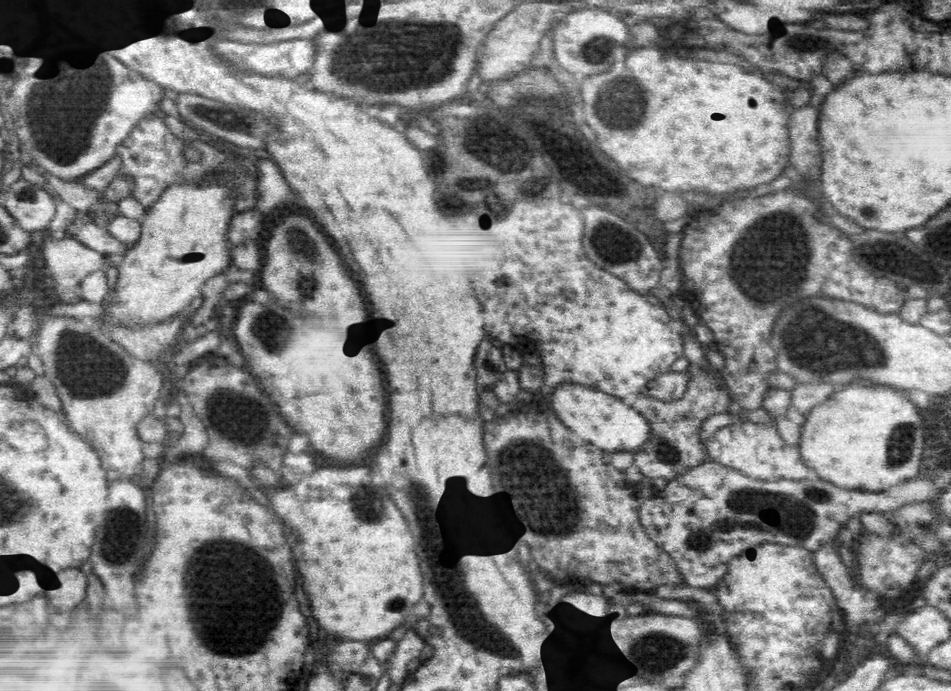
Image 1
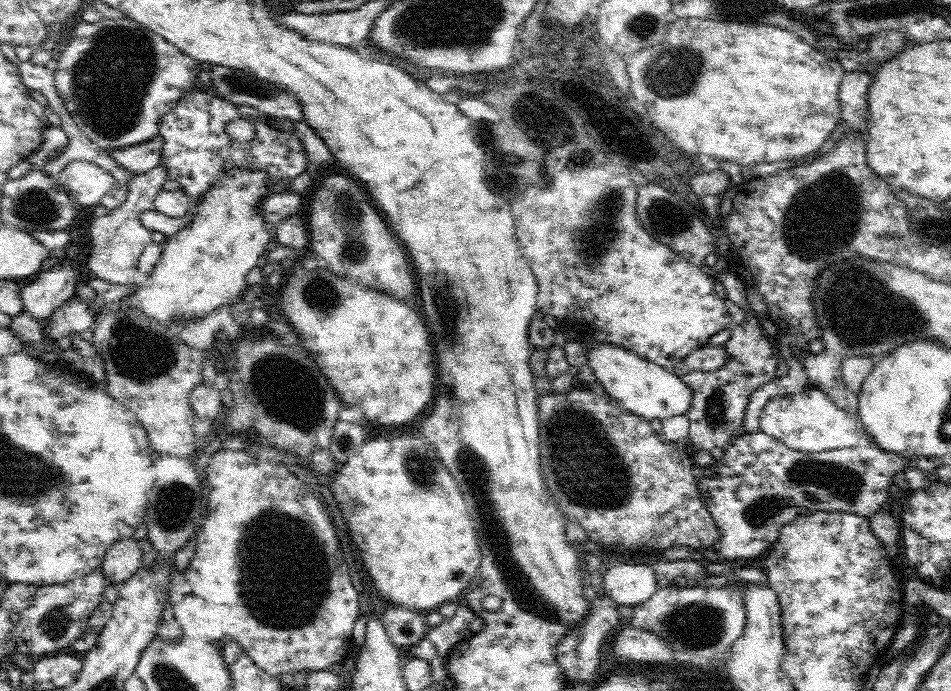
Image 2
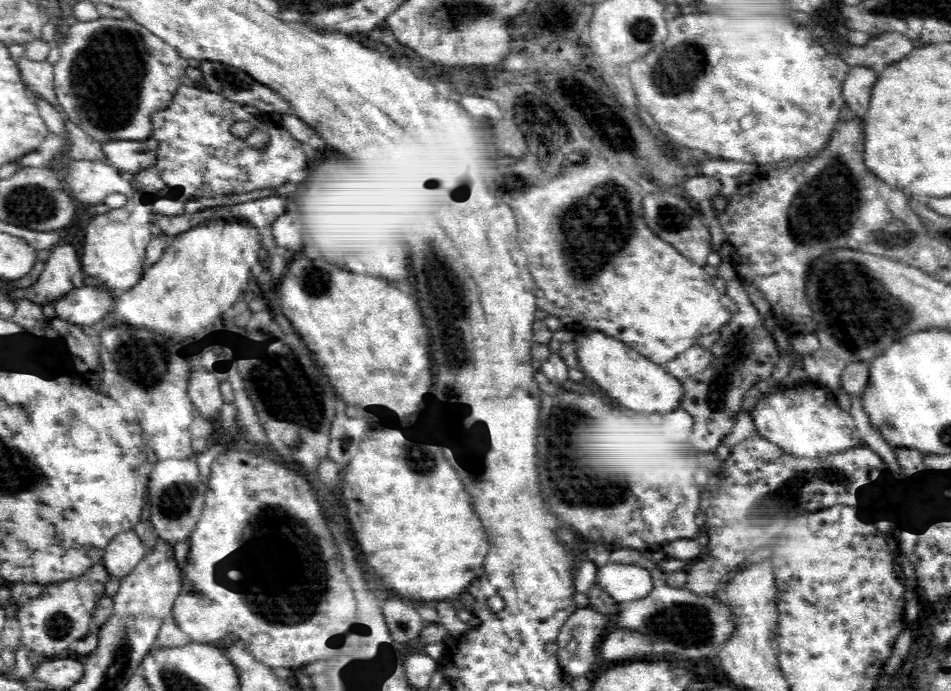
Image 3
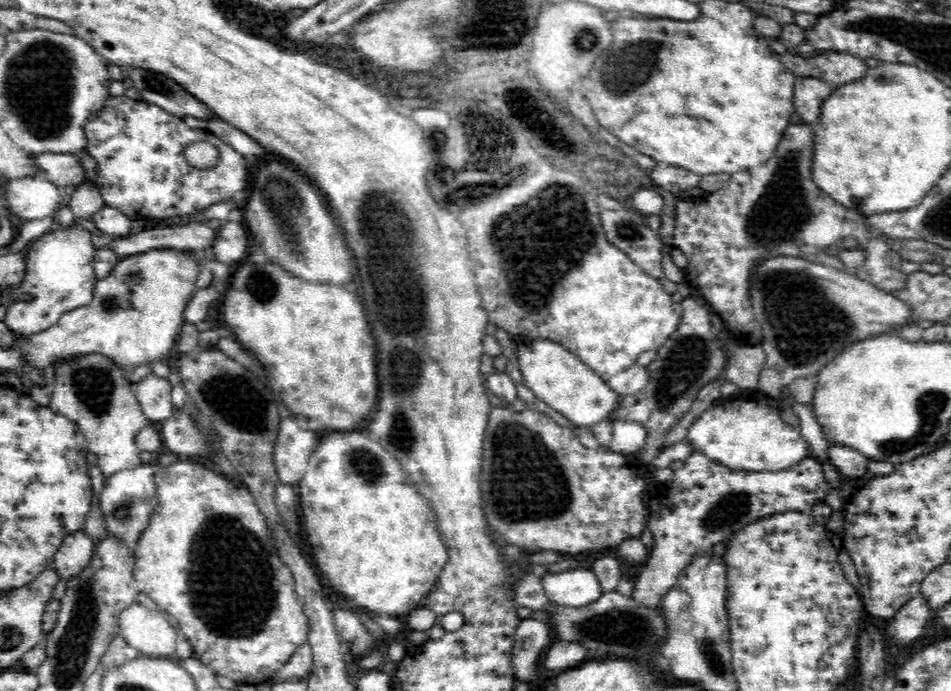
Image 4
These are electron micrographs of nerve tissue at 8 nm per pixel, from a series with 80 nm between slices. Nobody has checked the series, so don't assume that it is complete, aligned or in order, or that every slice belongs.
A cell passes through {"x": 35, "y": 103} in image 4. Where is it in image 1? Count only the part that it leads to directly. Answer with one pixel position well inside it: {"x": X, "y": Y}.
{"x": 74, "y": 105}

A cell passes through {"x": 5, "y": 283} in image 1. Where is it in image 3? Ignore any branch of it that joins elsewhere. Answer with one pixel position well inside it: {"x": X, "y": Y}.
{"x": 6, "y": 256}

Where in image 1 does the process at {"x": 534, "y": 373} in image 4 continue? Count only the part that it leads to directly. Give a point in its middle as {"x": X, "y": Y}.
{"x": 602, "y": 420}

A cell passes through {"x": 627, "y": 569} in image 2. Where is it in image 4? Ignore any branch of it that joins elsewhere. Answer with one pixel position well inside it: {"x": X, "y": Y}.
{"x": 575, "y": 589}

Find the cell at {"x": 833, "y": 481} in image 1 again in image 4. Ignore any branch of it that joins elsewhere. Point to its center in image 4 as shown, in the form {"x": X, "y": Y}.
{"x": 892, "y": 400}

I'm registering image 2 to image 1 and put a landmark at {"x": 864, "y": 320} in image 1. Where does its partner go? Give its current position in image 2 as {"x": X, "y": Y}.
{"x": 914, "y": 289}

